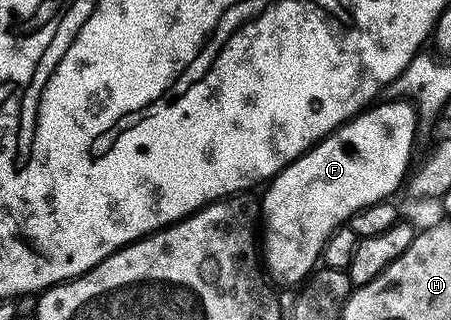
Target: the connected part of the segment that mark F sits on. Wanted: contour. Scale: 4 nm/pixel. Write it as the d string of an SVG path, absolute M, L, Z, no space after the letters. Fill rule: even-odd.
M406 99L384 100L348 121L336 133L329 134L303 157L286 165L266 186L267 194L261 197L261 261L268 278L276 286L302 286L320 268L319 256L326 251L331 236L342 225L344 228L358 213L365 211L365 207L391 201L394 193L404 188L413 169L411 156L415 153L415 135L419 125L419 111L412 102Z

